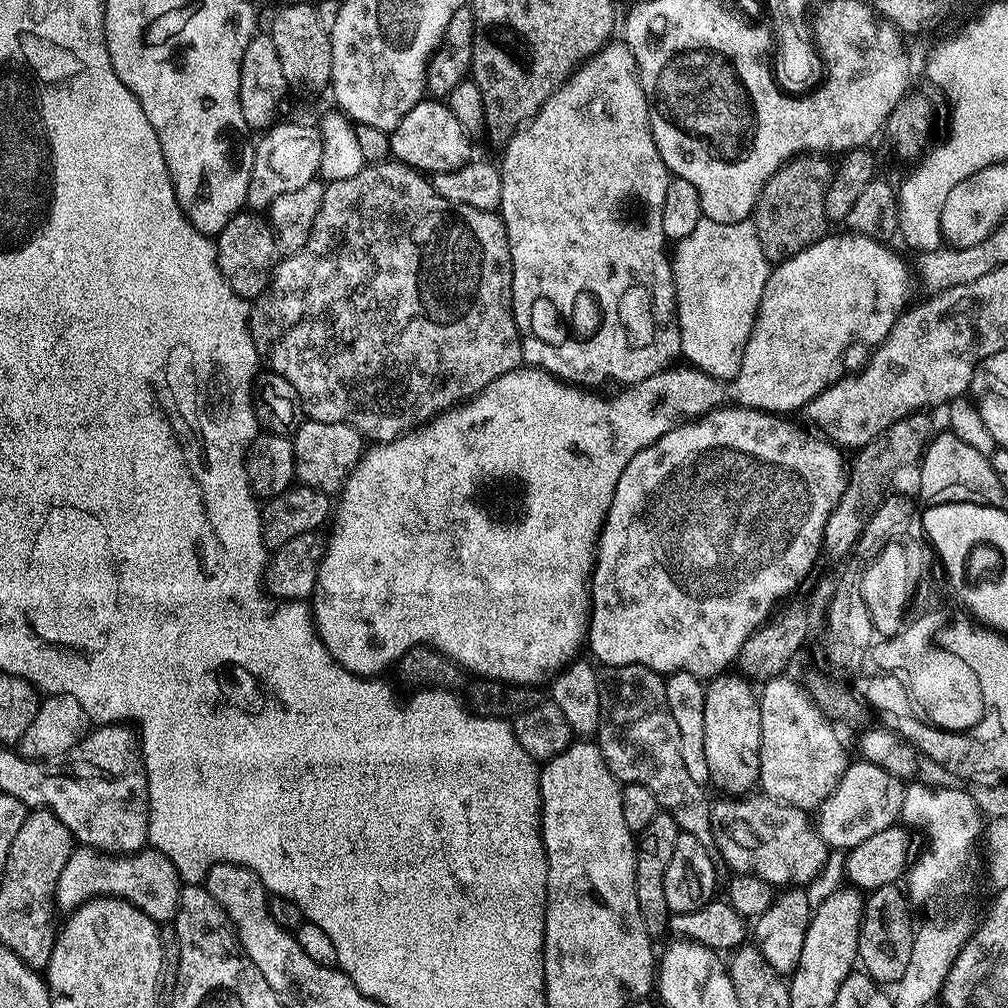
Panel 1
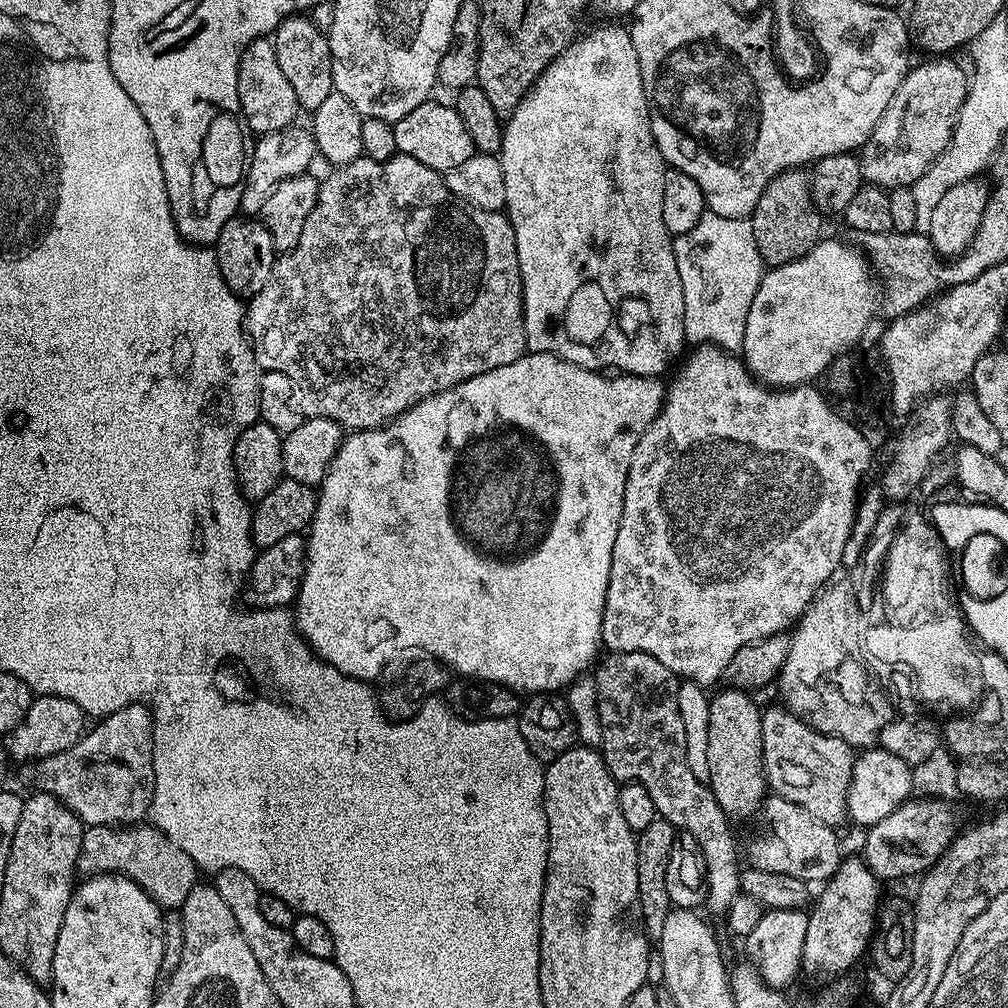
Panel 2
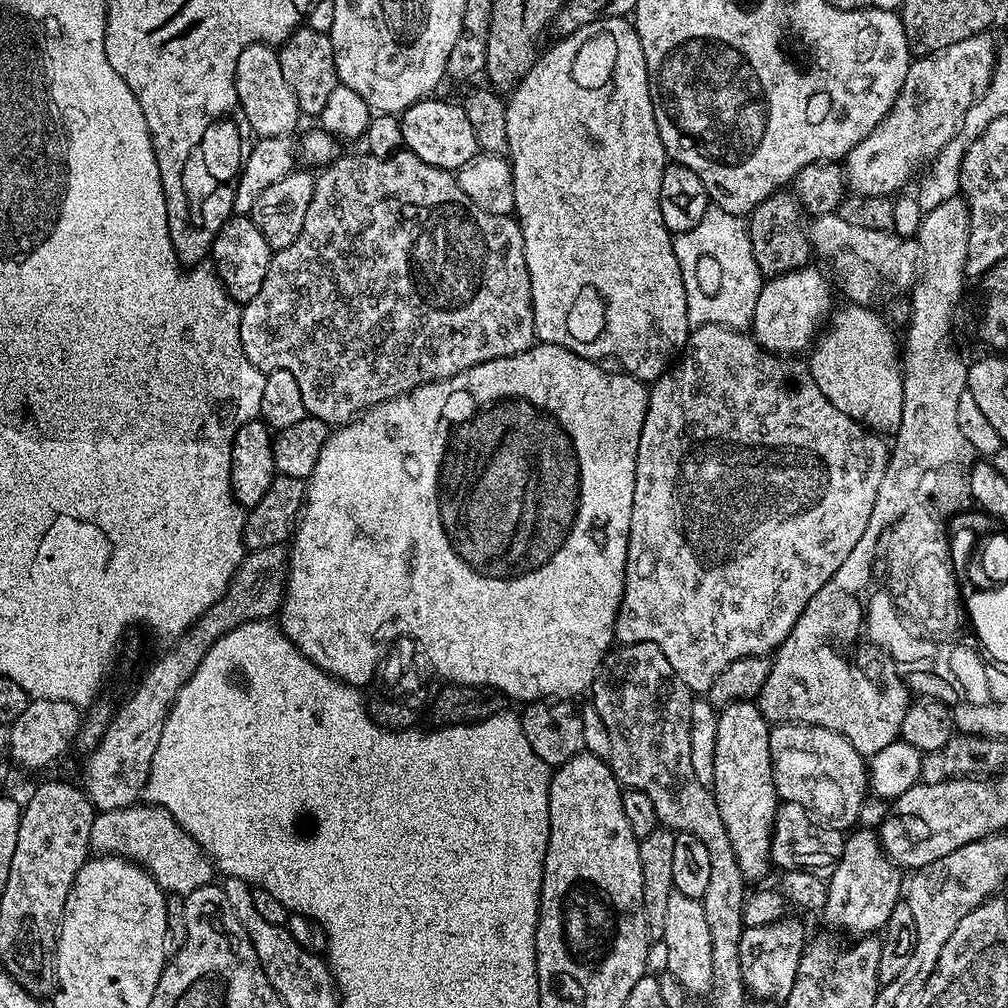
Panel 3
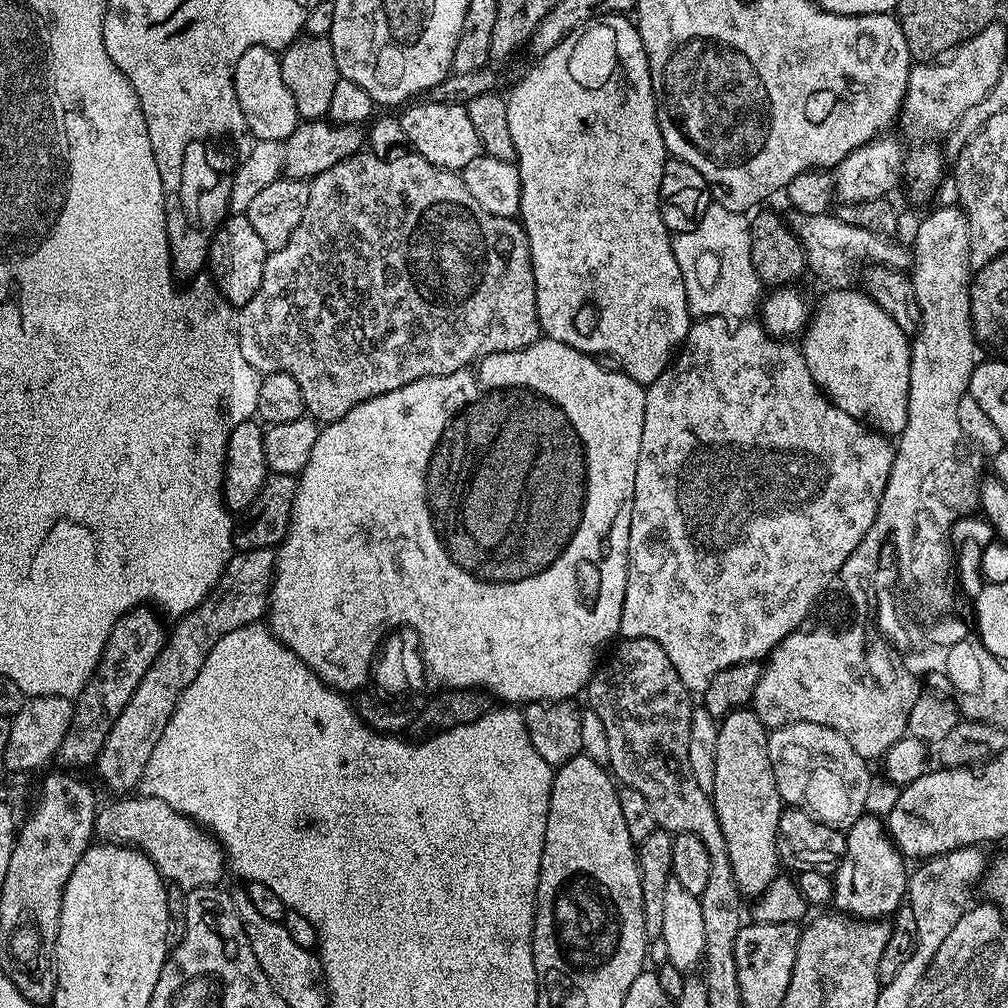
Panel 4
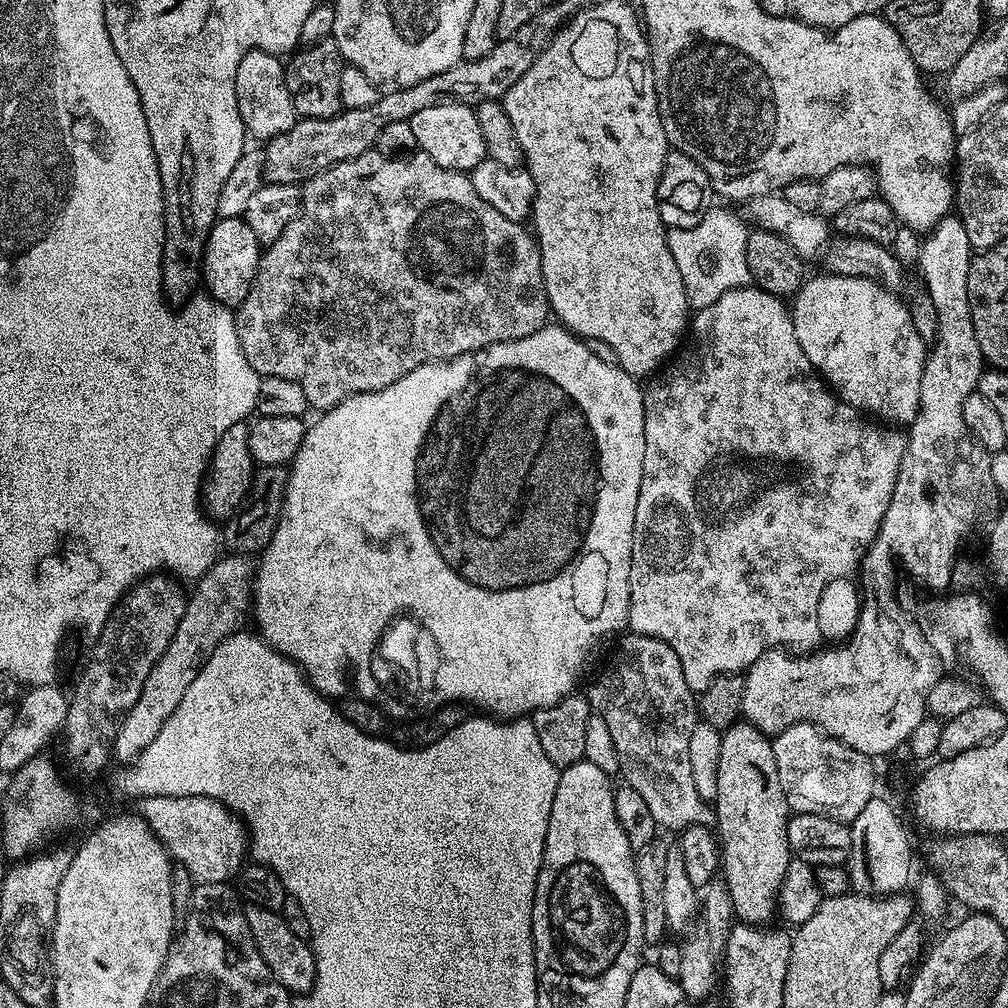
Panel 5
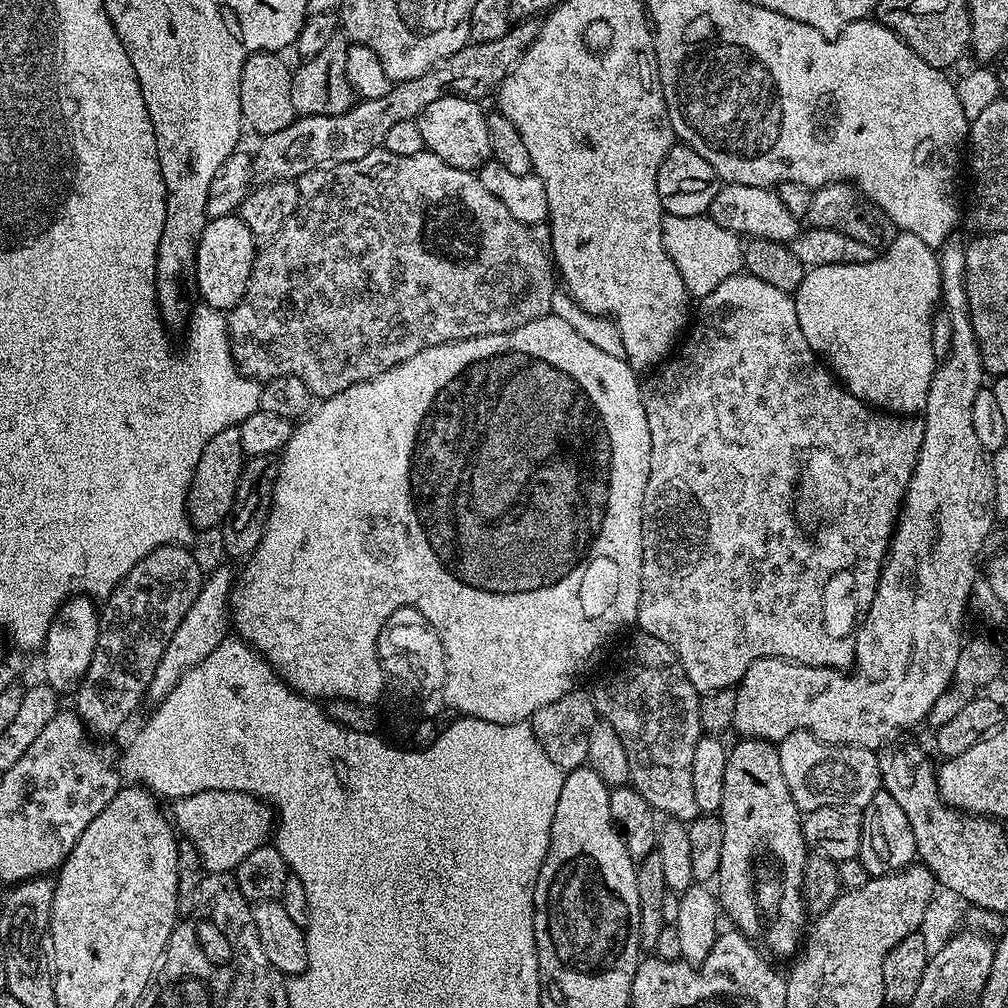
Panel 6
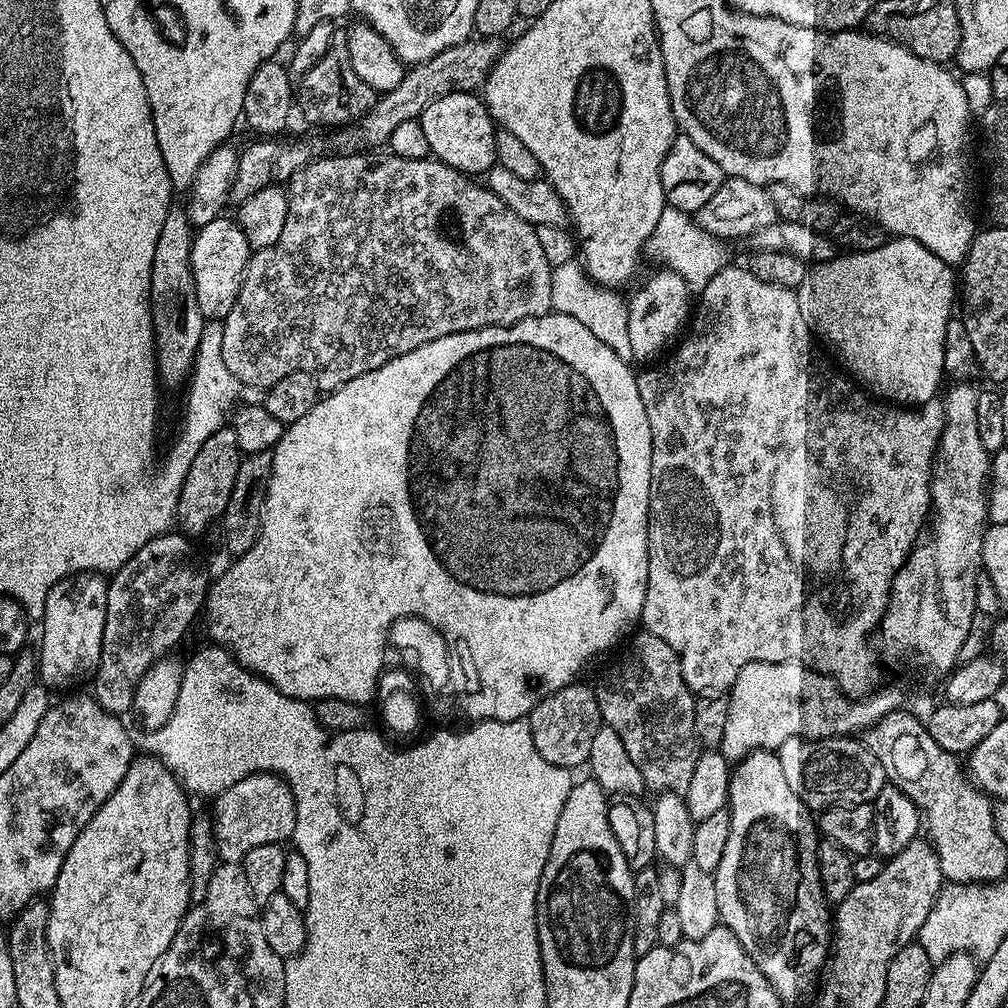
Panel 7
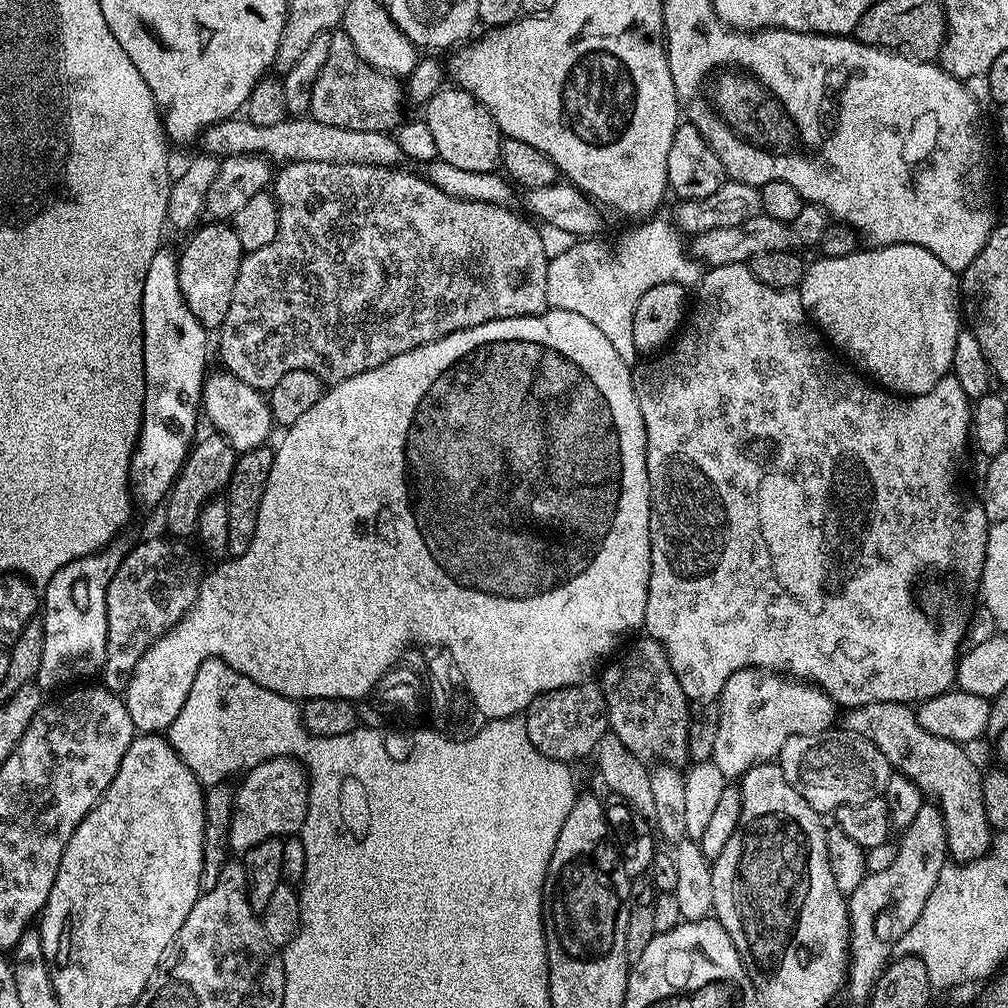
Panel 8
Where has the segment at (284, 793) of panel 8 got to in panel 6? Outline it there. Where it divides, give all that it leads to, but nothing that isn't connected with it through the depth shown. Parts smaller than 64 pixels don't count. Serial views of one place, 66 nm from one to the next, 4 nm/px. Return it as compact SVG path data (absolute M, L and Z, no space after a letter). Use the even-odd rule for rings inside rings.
M206 790L198 794L181 796L170 808L170 819L175 831L184 836L193 844L195 855L199 859L205 873L231 872L235 873L236 867L246 858L246 854L254 854L254 850L265 847L267 838L274 828L274 812L259 796L251 796L249 792L231 792L230 790Z

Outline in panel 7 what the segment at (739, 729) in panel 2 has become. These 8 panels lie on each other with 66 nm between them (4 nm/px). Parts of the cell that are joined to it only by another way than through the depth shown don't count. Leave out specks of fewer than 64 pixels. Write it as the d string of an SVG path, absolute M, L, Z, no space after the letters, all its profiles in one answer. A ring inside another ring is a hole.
M775 751L746 754L735 761L731 773L727 809L730 838L726 838L726 851L714 874L720 924L742 942L742 950L750 954L754 966L762 970L766 982L770 982L782 1001L800 1000L817 987L816 975L830 960L830 905L824 898L824 881L820 878L822 860L816 857L818 824L808 805L790 790L790 782L782 774L782 762Z

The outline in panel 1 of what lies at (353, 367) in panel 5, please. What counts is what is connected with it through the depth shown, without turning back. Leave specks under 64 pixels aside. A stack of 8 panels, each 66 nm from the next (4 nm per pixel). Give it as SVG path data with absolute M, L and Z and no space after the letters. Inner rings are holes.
M398 160L369 164L358 170L354 178L334 180L325 187L322 207L318 210L318 218L314 218L306 246L302 246L300 252L285 255L275 265L268 288L251 305L250 331L253 340L268 343L271 371L277 372L290 382L290 386L294 386L307 419L349 424L361 437L372 442L397 440L433 416L475 396L494 382L494 378L521 367L524 355L520 331L512 313L512 259L504 222L496 212L478 210L465 204L451 204L434 190L431 179L425 173Z

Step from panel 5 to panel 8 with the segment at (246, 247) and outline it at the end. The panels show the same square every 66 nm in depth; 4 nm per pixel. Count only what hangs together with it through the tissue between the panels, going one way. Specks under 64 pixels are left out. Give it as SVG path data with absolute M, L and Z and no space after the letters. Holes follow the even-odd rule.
M208 222L197 227L191 233L192 241L179 253L179 282L182 294L186 298L186 306L190 306L194 318L202 322L209 330L219 329L226 318L226 310L230 310L230 298L234 294L234 282L238 278L240 262L246 253L238 242L238 234L234 234L231 226L224 222Z

